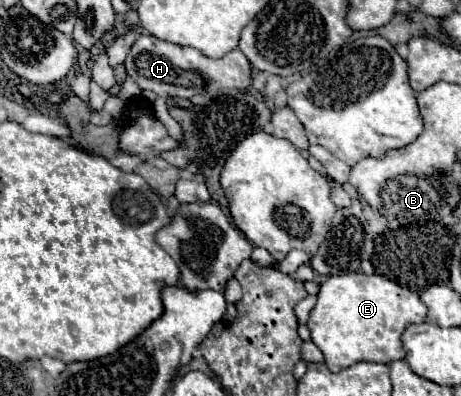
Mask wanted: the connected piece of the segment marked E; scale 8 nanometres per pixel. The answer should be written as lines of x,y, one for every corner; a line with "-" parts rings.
349,272
329,275
323,279
317,305
309,317
309,329
313,343
323,351
325,363
333,373
347,369
359,361
393,363
405,357
401,335
407,325
423,323
427,307
417,293
403,289
401,285
381,277
365,273

